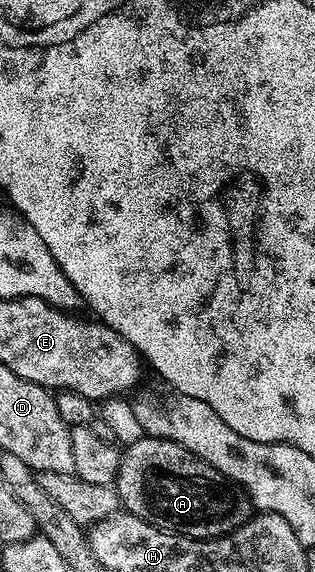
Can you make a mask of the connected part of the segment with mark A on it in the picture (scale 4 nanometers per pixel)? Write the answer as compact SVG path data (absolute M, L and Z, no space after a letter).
M144 436L137 443L124 447L115 489L120 505L128 513L139 516L160 530L185 534L188 538L221 538L224 534L239 529L251 517L249 495L237 483L225 478L223 472L219 472L205 459L197 458L178 442L166 438Z

